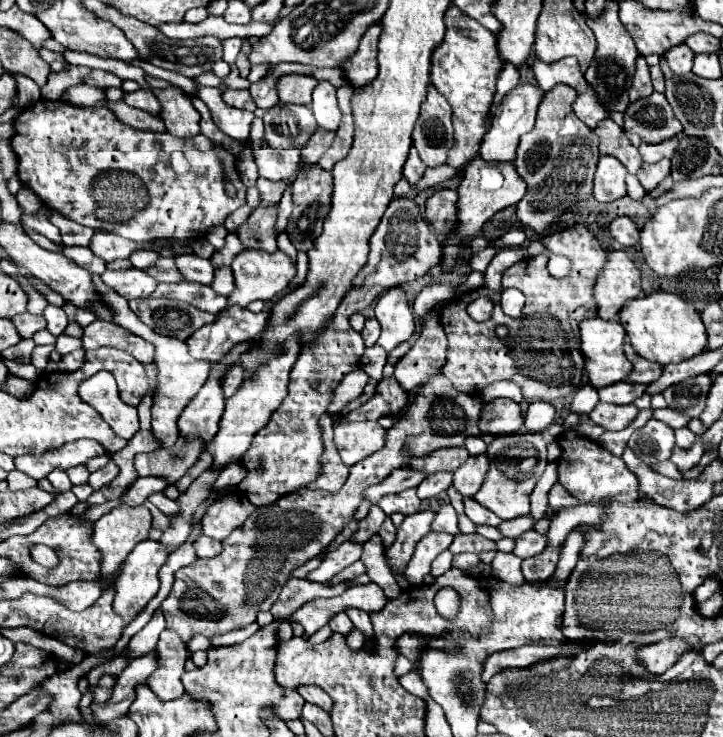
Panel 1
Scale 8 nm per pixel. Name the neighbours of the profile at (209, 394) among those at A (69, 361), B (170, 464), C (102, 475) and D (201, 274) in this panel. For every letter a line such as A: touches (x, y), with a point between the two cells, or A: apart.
A: apart
B: touches (192, 440)
C: apart
D: apart

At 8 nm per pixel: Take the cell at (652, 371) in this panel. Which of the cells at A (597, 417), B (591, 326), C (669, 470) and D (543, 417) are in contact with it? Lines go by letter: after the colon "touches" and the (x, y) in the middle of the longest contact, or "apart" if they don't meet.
A: apart
B: touches (628, 360)
C: apart
D: apart

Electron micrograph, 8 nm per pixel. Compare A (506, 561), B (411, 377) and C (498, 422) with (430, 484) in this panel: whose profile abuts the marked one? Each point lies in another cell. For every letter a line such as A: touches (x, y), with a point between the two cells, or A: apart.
A: apart
B: apart
C: apart

